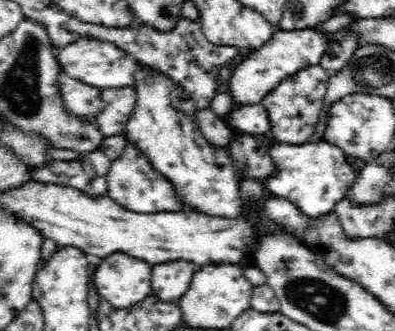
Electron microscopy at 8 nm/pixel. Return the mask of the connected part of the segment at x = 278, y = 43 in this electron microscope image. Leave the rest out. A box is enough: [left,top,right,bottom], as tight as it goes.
[223,28,329,107]

